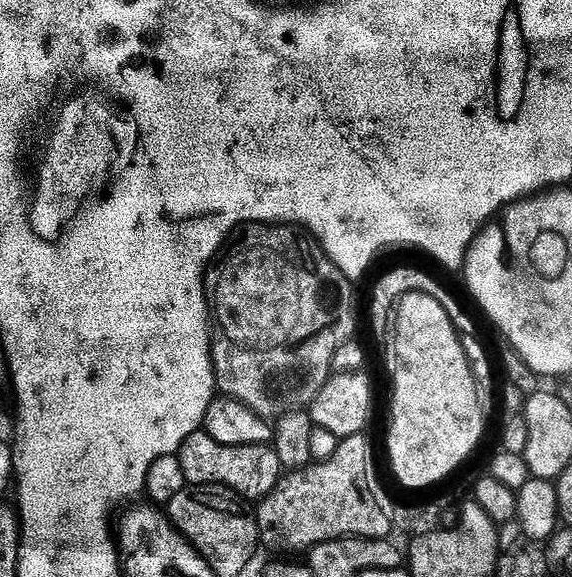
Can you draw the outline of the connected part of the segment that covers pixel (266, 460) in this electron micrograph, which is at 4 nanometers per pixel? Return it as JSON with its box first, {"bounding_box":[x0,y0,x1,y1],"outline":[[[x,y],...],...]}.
{"bounding_box":[177,433,285,501],"outline":[[[196,433],[186,439],[183,448],[177,454],[188,484],[197,487],[228,487],[240,499],[248,501],[262,501],[273,493],[273,489],[285,474],[285,468],[281,465],[274,446],[271,445],[229,447],[213,441],[213,437],[205,433]]]}

